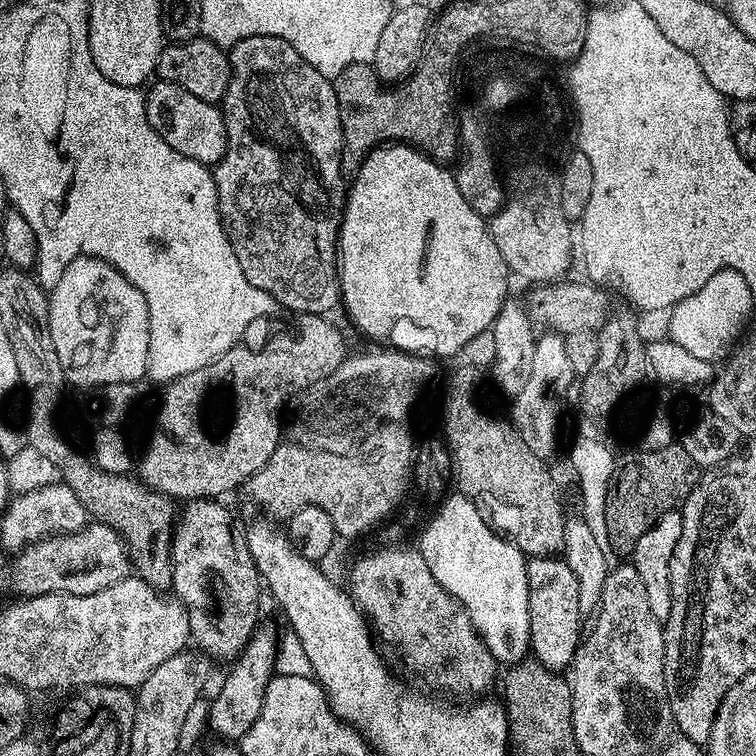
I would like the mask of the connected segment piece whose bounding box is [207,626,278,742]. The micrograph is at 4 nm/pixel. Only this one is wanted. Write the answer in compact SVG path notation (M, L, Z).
M259 627L253 632L248 644L244 647L242 655L231 665L228 677L220 688L220 693L212 700L212 709L208 712L207 723L210 732L220 736L224 742L239 742L243 740L246 730L254 726L258 720L258 714L262 714L262 702L266 694L266 686L272 681L276 672L276 646L278 643L277 633L270 629Z

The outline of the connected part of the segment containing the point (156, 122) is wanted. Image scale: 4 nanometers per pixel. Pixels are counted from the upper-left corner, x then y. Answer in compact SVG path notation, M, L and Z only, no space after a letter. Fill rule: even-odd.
M157 79L155 83L156 85L152 89L147 89L144 101L146 118L150 122L150 126L154 126L158 135L171 148L178 150L178 154L186 154L186 158L194 158L200 164L215 166L222 158L222 154L226 154L226 126L223 111L217 105L207 104L194 98L194 94L190 94L190 90L182 90L182 86L171 84L169 80Z

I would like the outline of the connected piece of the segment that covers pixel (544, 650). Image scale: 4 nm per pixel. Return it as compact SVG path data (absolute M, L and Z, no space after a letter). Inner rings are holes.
M533 556L526 566L530 594L530 652L546 670L563 673L571 669L572 659L582 639L582 615L578 602L578 580L563 558Z

